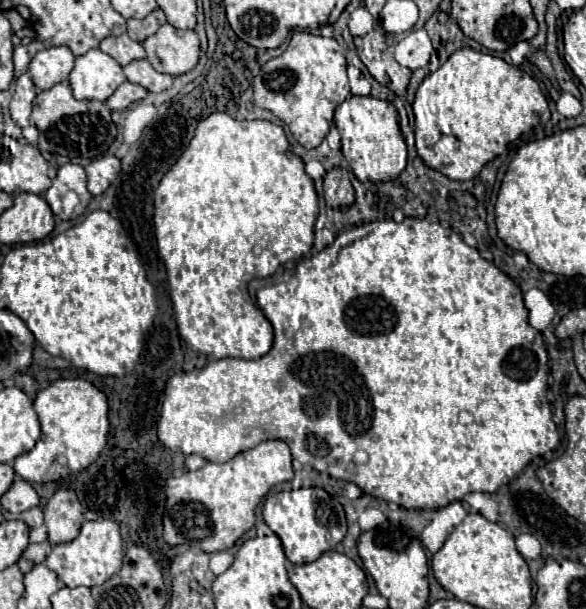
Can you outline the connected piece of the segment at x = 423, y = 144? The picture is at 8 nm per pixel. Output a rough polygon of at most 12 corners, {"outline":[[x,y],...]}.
{"outline":[[457,49],[417,89],[415,146],[455,181],[547,123],[495,55]]}

